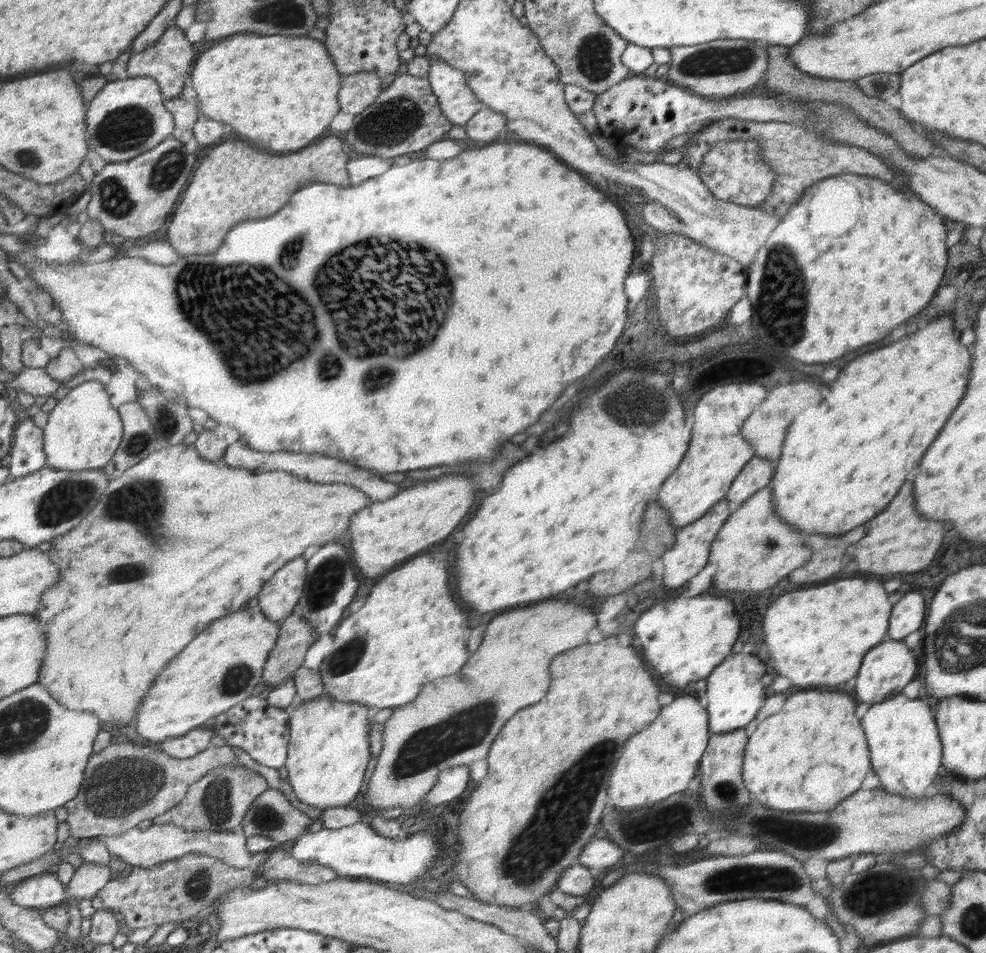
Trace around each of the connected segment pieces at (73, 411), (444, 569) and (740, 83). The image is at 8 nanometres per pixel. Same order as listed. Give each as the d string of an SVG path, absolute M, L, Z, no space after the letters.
M90 380L75 387L51 412L50 423L45 427L46 450L49 456L48 466L58 470L103 469L113 461L114 455L125 440L125 423L119 408L114 408L106 384L100 380Z
M418 556L398 570L386 574L366 598L366 604L342 621L336 628L332 649L318 672L325 692L342 702L357 702L369 707L395 708L412 702L422 686L434 678L450 676L462 670L468 660L466 630L468 616L460 610L452 596L450 572L446 560L432 560L432 556Z
M717 40L669 49L672 58L668 76L676 84L692 89L702 97L735 98L736 92L746 90L764 78L768 69L766 44L754 40Z

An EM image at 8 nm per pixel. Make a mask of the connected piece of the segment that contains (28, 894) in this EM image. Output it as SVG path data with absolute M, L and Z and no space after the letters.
M51 871L46 876L39 875L18 883L12 901L28 909L45 911L68 900L66 894L66 884L55 871Z

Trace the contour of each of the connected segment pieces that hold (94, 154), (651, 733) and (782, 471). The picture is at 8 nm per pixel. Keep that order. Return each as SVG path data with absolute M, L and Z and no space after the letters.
M154 77L110 79L89 112L90 163L96 172L113 162L131 161L173 136L177 129L174 113L166 106L161 83Z
M677 697L671 704L662 709L662 718L652 722L650 728L642 730L642 734L634 734L630 742L626 742L626 750L622 750L622 762L618 762L618 770L614 770L614 778L610 778L610 806L618 806L618 810L634 810L638 806L652 806L676 792L686 790L690 780L696 776L700 758L707 750L709 712L706 712L696 697Z
M950 314L932 320L926 328L904 336L896 344L892 342L852 360L844 368L844 374L840 372L838 384L832 384L826 402L804 410L790 424L784 440L786 450L782 450L782 458L778 458L778 478L774 476L774 482L770 482L774 494L778 494L772 496L778 516L804 535L844 534L872 521L896 496L910 470L918 466L922 454L936 440L964 398L970 378L970 360L970 352L960 346Z

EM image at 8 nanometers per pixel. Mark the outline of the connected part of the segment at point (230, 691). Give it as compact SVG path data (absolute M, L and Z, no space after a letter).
M259 605L222 618L202 632L166 670L166 674L158 677L158 682L145 698L139 708L137 730L143 738L156 743L163 743L176 737L186 736L200 726L206 725L208 720L215 720L221 714L228 712L237 704L245 701L252 690L260 684L262 671L270 657L271 651L277 646L281 631L281 622L267 618Z

